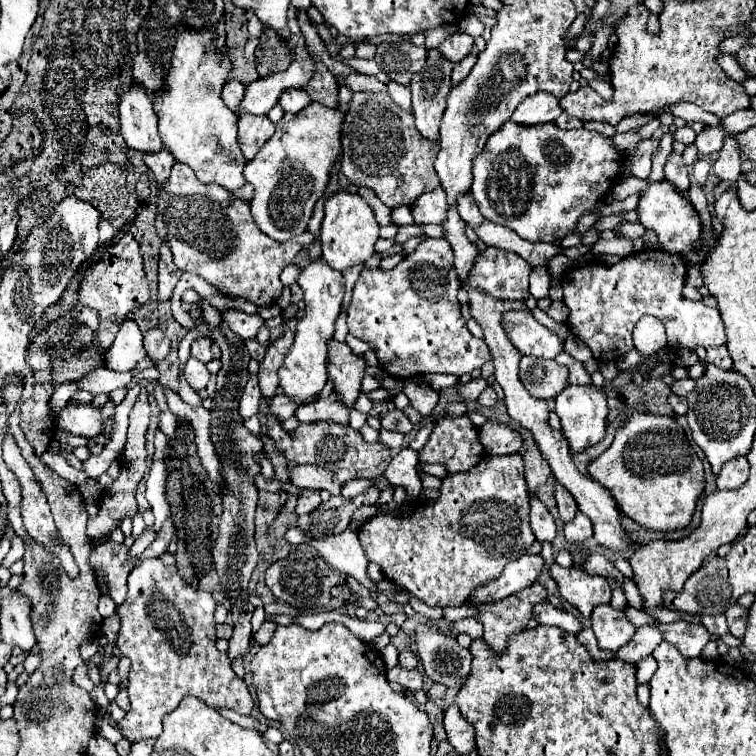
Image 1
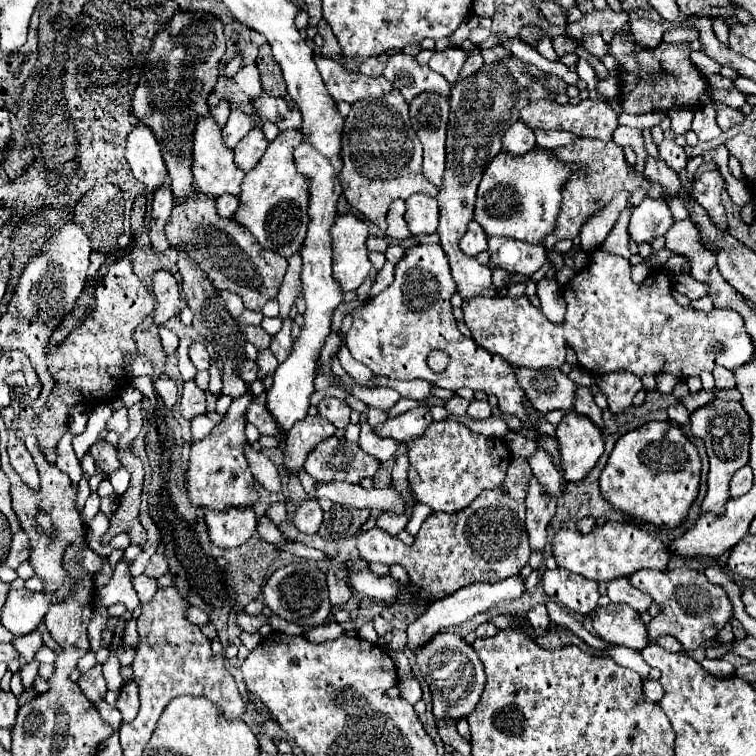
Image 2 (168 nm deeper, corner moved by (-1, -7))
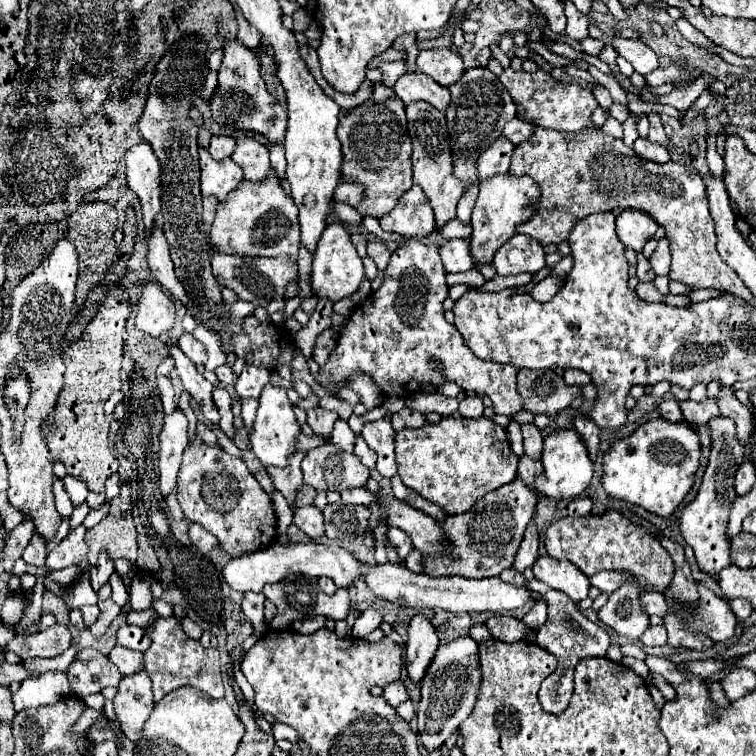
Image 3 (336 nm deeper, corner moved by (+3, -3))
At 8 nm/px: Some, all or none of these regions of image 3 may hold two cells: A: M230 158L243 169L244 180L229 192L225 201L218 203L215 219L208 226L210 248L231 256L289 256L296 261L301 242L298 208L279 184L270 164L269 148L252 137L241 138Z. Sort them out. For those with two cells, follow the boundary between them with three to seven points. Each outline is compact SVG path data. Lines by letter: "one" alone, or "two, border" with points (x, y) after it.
A: two, border (271, 168), (264, 181), (253, 182), (251, 180), (244, 180)

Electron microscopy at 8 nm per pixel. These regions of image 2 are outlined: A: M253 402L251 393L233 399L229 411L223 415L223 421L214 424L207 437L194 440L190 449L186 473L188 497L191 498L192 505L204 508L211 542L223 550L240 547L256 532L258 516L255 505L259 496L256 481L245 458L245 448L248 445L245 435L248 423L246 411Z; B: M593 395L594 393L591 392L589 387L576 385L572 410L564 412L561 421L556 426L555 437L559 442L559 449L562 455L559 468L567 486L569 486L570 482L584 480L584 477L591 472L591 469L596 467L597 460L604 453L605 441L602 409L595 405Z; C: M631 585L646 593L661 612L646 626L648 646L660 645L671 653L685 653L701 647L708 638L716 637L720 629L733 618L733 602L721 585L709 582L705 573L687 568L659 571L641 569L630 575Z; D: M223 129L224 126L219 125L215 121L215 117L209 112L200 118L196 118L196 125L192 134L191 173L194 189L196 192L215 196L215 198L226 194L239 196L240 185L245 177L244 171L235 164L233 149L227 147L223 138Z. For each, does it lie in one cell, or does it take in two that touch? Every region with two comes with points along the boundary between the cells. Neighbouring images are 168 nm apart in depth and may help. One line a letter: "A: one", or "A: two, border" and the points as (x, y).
A: two, border (254, 506), (227, 506), (222, 509), (204, 508)
B: two, border (572, 410), (574, 409), (586, 415), (603, 430)
C: two, border (658, 644), (656, 641), (663, 634), (670, 634), (679, 641), (685, 650)
D: one

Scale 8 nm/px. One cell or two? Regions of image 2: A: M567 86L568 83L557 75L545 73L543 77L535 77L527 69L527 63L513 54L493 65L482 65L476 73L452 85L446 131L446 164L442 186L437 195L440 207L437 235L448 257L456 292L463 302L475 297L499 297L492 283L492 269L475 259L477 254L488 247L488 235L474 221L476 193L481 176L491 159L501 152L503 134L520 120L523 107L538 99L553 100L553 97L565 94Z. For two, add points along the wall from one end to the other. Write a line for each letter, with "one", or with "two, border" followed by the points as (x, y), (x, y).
A: two, border (473, 220), (467, 224), (465, 232), (458, 240), (458, 246), (467, 255), (474, 257)

